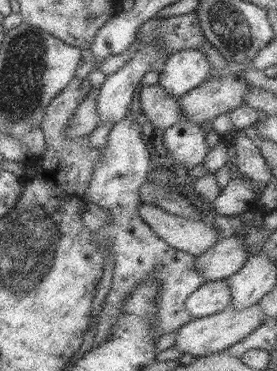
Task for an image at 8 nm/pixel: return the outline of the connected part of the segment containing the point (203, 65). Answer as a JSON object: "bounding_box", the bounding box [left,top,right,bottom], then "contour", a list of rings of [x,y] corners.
{"bounding_box":[157,49,212,98],"contour":[[[182,49],[165,60],[157,84],[179,98],[207,80],[212,68],[204,50]]]}

